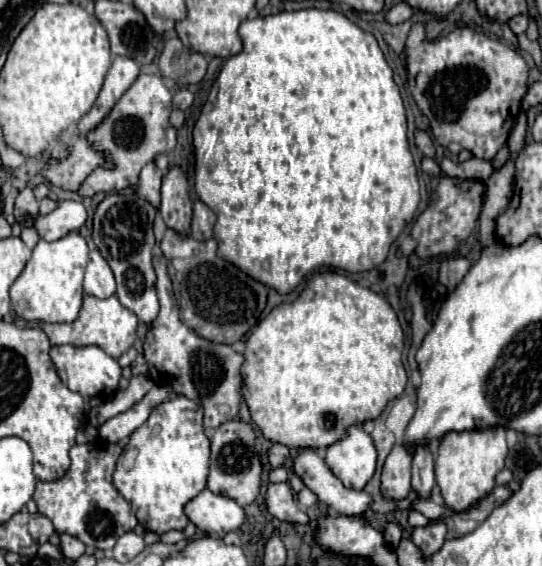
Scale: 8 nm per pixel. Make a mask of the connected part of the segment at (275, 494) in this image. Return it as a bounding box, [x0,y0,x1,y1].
[266,482,309,525]

